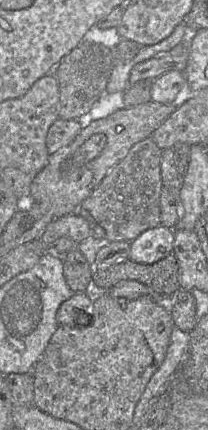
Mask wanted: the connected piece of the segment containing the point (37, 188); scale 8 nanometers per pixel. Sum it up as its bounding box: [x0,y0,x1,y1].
[30,100,176,218]

